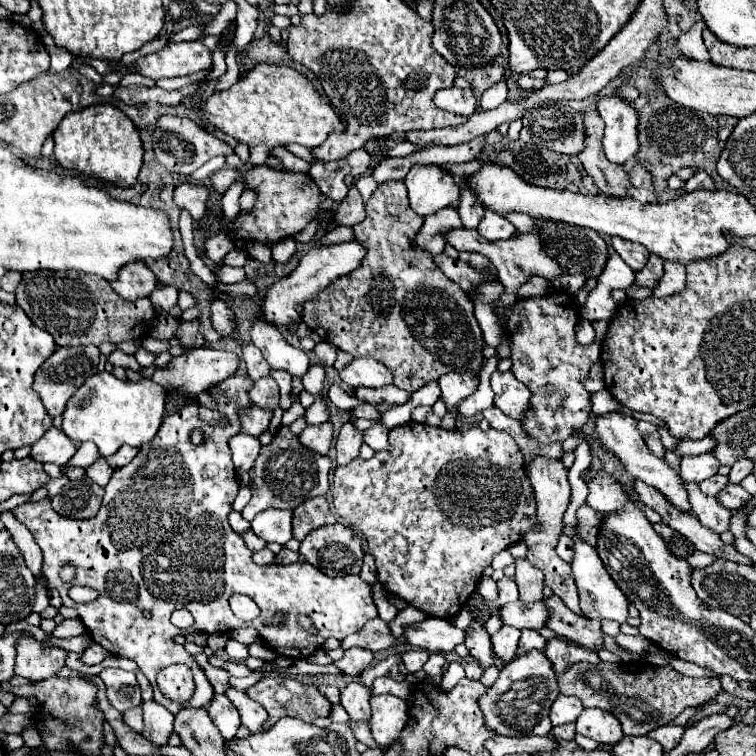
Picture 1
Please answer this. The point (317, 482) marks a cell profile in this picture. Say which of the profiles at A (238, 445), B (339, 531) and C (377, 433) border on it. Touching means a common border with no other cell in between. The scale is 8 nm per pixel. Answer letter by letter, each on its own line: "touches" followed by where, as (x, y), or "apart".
A: touches (255, 459)
B: apart
C: apart

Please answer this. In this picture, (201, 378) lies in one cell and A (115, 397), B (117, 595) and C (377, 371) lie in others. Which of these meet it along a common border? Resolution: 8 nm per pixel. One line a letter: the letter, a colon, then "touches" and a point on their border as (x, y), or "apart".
A: touches (158, 383)
B: touches (216, 384)
C: apart

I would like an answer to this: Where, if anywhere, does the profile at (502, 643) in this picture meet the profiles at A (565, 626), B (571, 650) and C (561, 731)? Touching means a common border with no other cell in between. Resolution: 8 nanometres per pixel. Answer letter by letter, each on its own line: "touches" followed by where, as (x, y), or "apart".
A: apart
B: apart
C: apart

